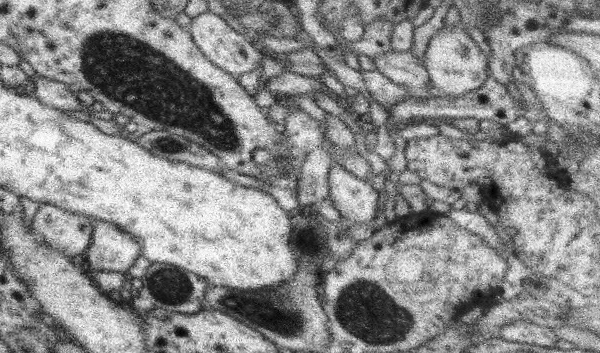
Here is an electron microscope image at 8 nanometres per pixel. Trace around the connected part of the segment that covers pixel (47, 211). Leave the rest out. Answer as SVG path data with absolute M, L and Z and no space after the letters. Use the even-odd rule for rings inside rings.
M49 203L39 204L32 227L41 239L67 256L84 256L93 232L90 217Z

